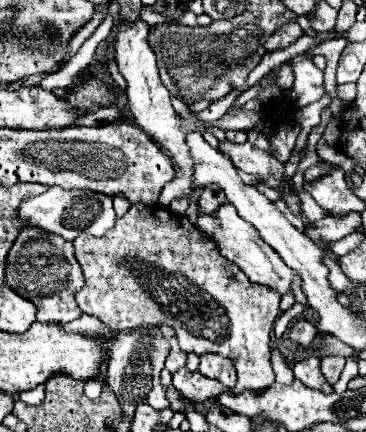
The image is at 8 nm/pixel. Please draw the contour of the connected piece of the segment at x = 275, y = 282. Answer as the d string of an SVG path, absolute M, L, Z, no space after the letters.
M222 204L216 212L212 214L200 214L198 216L198 224L196 224L204 234L208 234L218 246L220 246L220 252L232 260L236 266L240 266L246 276L250 276L252 282L258 282L258 284L266 284L270 286L272 290L284 294L284 292L292 292L296 296L296 302L302 302L306 304L306 296L300 288L300 276L298 272L294 272L292 268L288 268L284 264L284 260L280 260L278 252L272 250L262 238L260 234L256 232L256 228L252 228L252 224L248 224L246 220L242 220L236 212L236 208L232 204Z

